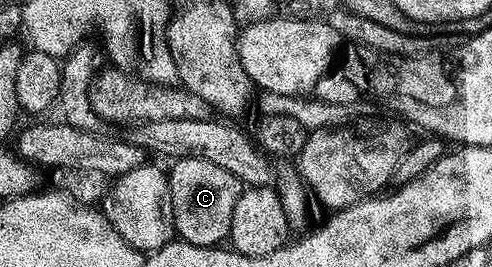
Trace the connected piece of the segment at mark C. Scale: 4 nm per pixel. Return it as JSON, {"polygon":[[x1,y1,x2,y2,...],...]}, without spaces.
{"polygon":[[176,159,169,164,170,208,174,214,174,230,183,243,213,247,221,244,230,233,230,218,244,185,228,169,203,159]]}

